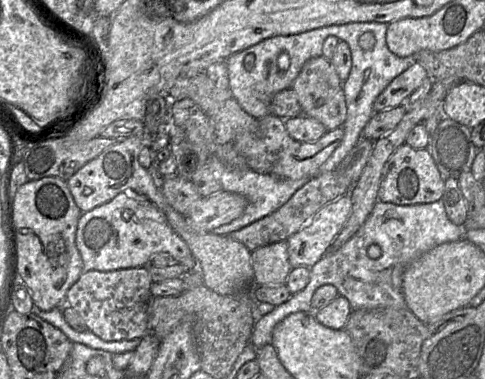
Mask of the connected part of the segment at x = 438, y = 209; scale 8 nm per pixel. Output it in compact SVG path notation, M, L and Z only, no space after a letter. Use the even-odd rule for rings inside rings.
M442 199L432 203L413 205L397 205L378 200L362 227L340 248L329 250L310 268L309 281L306 287L291 295L285 303L276 306L271 313L262 316L255 323L251 343L256 349L271 344L274 327L285 317L296 312L311 312L312 296L322 285L333 285L338 294L348 300L352 311L376 308L407 308L401 292L402 275L407 265L436 246L463 239L464 236L465 229L463 226L455 225L448 218ZM372 245L378 245L381 250L380 256L376 259L368 256L368 248Z

